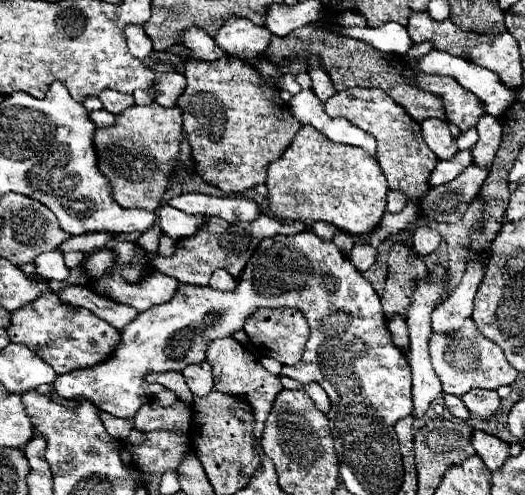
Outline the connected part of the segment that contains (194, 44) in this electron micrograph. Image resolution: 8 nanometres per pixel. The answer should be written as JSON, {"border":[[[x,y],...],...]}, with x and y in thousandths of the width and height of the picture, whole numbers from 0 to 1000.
{"border":[[[379,55],[352,59],[349,75],[345,75],[345,91],[360,103],[356,115],[375,119],[375,123],[410,123],[421,115],[444,115],[444,111],[429,111],[429,103],[421,103],[410,91],[410,83],[398,75],[398,67],[383,63]]]}

